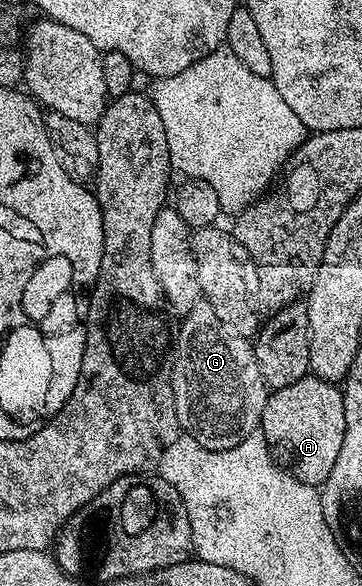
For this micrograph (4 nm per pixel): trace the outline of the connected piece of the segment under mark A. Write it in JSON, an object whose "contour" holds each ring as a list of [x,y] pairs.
{"contour":[[[308,374],[297,382],[292,382],[290,386],[274,389],[265,402],[265,410],[259,419],[259,428],[267,439],[267,445],[271,447],[275,459],[286,471],[301,482],[321,486],[329,478],[329,470],[333,470],[337,462],[341,442],[345,442],[345,402],[340,385],[330,384]]]}

